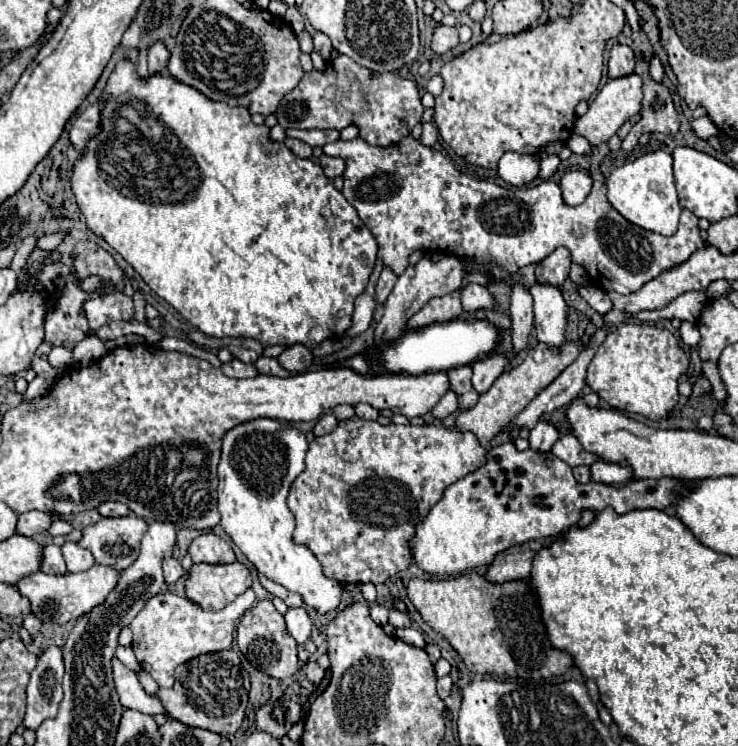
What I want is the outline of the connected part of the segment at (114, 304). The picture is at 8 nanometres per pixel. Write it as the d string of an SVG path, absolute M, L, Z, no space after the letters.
M123 292L103 294L95 300L87 300L83 304L91 330L99 330L103 324L113 320L131 320L133 316L133 300Z

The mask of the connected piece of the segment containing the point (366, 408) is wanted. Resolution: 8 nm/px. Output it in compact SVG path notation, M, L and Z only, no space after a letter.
M357 404L355 406L355 414L359 418L363 418L363 420L377 420L377 416L379 416L379 412L369 404Z

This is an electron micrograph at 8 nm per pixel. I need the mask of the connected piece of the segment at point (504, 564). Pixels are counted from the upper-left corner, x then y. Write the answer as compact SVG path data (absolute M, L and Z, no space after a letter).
M527 542L523 546L497 554L491 568L485 574L487 580L501 584L501 582L509 582L509 580L529 578L531 566L533 566L533 560L535 560L535 554L539 548L541 548L539 542Z

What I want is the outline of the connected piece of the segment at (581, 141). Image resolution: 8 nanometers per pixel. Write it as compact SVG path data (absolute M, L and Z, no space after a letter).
M573 134L573 136L567 140L567 144L569 144L569 148L571 148L575 154L587 154L587 156L593 154L591 144L589 144L583 136L579 136L579 134Z

